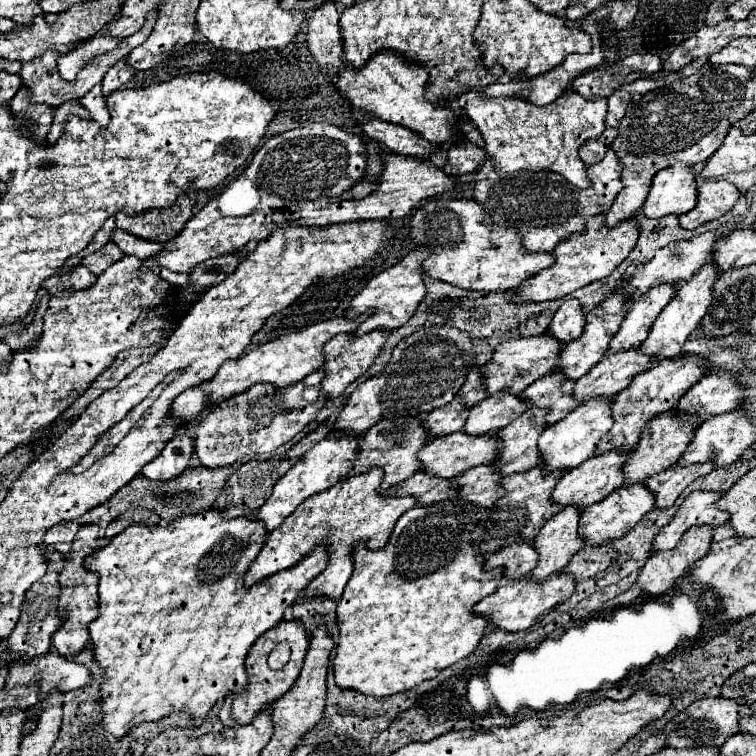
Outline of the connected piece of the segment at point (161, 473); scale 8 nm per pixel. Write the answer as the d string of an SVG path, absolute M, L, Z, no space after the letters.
M180 432L166 444L154 462L144 466L144 470L140 474L148 480L158 480L158 482L174 480L190 466L193 453L194 440L192 436Z

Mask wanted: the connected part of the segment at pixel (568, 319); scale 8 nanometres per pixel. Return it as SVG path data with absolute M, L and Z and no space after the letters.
M566 300L558 312L554 314L546 334L562 344L568 344L572 340L576 340L582 330L584 330L584 324L586 324L586 318L584 318L584 312L580 310L580 302L578 300Z

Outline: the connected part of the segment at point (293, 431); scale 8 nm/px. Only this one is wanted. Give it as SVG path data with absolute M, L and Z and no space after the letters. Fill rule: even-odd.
M316 370L310 376L306 376L304 380L296 382L292 386L286 386L282 390L272 384L256 384L256 386L248 388L248 392L242 392L236 398L228 398L224 402L220 402L208 416L204 416L204 420L196 428L196 454L202 462L202 466L206 466L206 468L230 466L244 456L274 452L278 446L292 440L312 420L316 420L320 408L324 406L326 398L324 398L324 392L320 386L322 380L324 380L324 372ZM266 386L270 386L272 388L270 392L274 392L274 394L270 394L270 398L260 396L260 388L266 388ZM306 386L316 390L314 400L302 396Z

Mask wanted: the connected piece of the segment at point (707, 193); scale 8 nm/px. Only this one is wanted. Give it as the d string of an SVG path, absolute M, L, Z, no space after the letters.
M714 180L714 182L704 182L698 188L698 204L694 210L680 214L680 226L684 230L696 230L698 226L712 222L720 216L724 216L728 210L734 208L734 204L740 198L740 190L726 182L726 180Z

